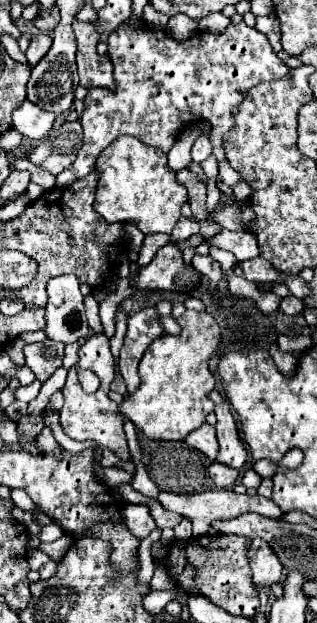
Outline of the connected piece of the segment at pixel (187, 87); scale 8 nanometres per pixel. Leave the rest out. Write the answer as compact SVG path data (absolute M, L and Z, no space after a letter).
M244 22L230 24L220 34L198 32L180 44L172 42L164 30L136 30L120 24L108 36L108 50L114 64L116 90L88 90L80 116L84 144L74 164L56 176L56 186L68 186L68 182L88 174L100 152L118 136L134 136L146 146L168 154L178 134L200 120L212 124L212 148L216 158L224 160L222 144L228 126L232 126L232 106L252 86L282 78L288 70L274 54L266 36L256 28L248 28Z

